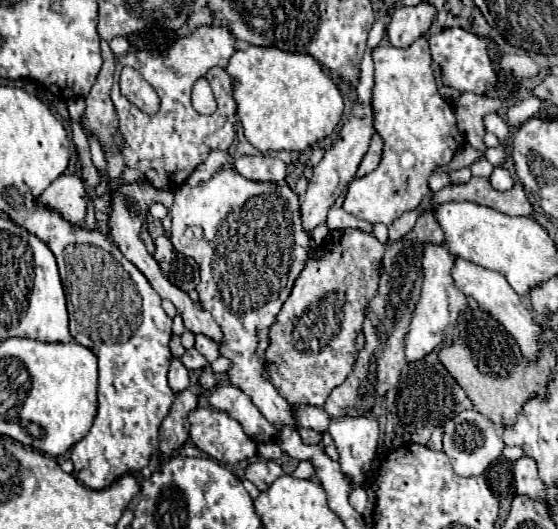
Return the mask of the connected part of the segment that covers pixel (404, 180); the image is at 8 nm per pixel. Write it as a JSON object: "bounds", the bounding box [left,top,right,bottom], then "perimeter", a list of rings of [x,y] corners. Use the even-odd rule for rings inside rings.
{"bounds":[343,37,461,225],"perimeter":[[[419,37],[409,49],[393,49],[391,45],[377,47],[373,51],[373,61],[375,61],[375,87],[373,87],[371,103],[375,111],[375,131],[381,135],[385,143],[383,157],[381,157],[379,167],[373,173],[351,181],[345,201],[343,201],[343,209],[359,219],[369,221],[371,225],[375,223],[391,225],[397,217],[401,217],[405,211],[415,209],[421,203],[421,199],[429,195],[429,189],[427,189],[429,175],[433,173],[437,165],[451,161],[451,157],[459,149],[461,133],[459,133],[455,115],[453,115],[452,105],[439,95],[435,87],[429,43],[425,37]],[[407,155],[411,157],[409,165],[405,165]]]}

